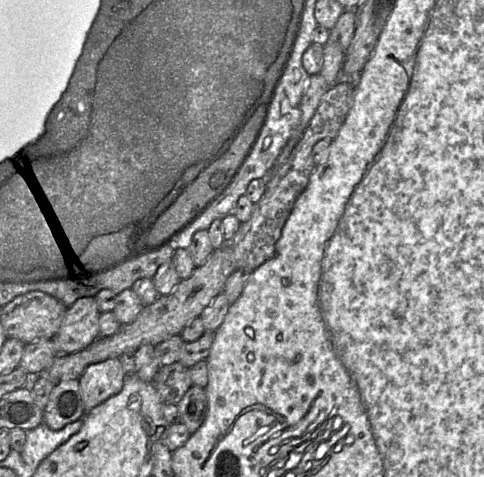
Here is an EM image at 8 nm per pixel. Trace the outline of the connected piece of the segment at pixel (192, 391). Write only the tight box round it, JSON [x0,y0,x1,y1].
[177,385,208,434]

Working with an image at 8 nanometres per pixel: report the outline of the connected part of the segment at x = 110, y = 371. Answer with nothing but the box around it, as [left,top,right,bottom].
[79,358,126,413]

